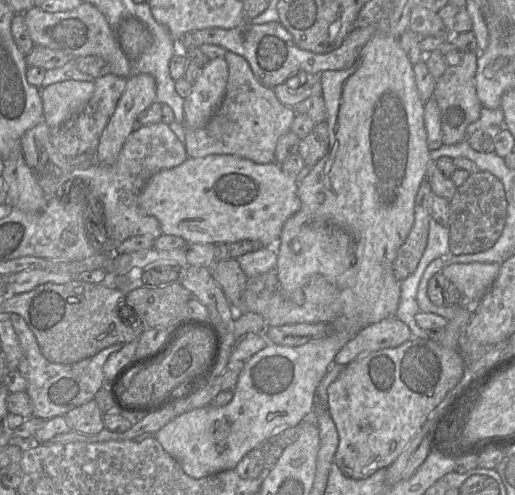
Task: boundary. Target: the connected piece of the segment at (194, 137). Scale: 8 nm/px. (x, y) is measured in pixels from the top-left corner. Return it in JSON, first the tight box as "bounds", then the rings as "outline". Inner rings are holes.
{"bounds":[185,51,296,164],"outline":[[[227,51],[224,58],[229,69],[225,96],[205,127],[185,129],[187,155],[189,158],[235,155],[257,164],[275,162],[277,142],[290,131],[296,116],[294,108],[283,105],[272,88],[261,85],[242,56]]]}

